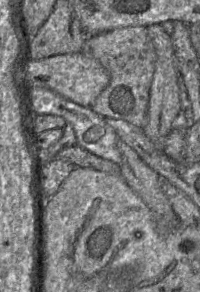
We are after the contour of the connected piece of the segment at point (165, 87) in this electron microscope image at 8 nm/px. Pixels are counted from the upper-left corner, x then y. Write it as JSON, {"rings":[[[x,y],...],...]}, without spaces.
{"rings":[[[160,23],[147,26],[147,33],[156,53],[156,61],[150,87],[147,120],[146,124],[143,126],[143,132],[151,140],[155,147],[162,151],[165,138],[173,129],[172,122],[181,109],[178,78],[171,35],[164,30]]]}

